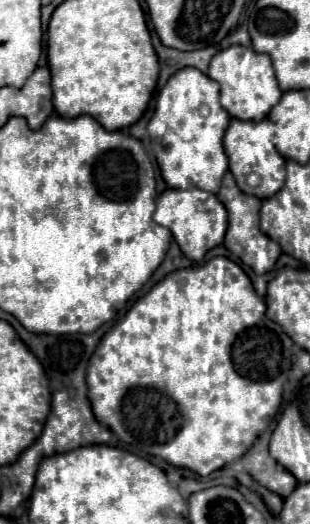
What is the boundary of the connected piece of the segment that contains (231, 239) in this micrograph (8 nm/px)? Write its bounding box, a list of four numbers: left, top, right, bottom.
[217,172,281,274]

